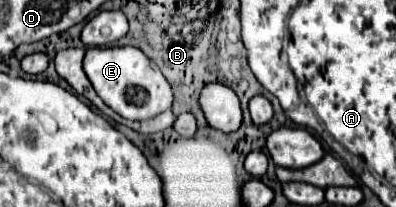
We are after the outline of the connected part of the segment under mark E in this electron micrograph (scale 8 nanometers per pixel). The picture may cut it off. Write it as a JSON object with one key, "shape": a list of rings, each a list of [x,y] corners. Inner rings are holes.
{"shape":[[[136,46],[88,48],[84,58],[84,72],[90,78],[98,96],[126,120],[148,120],[166,112],[172,106],[174,94],[168,80]]]}

